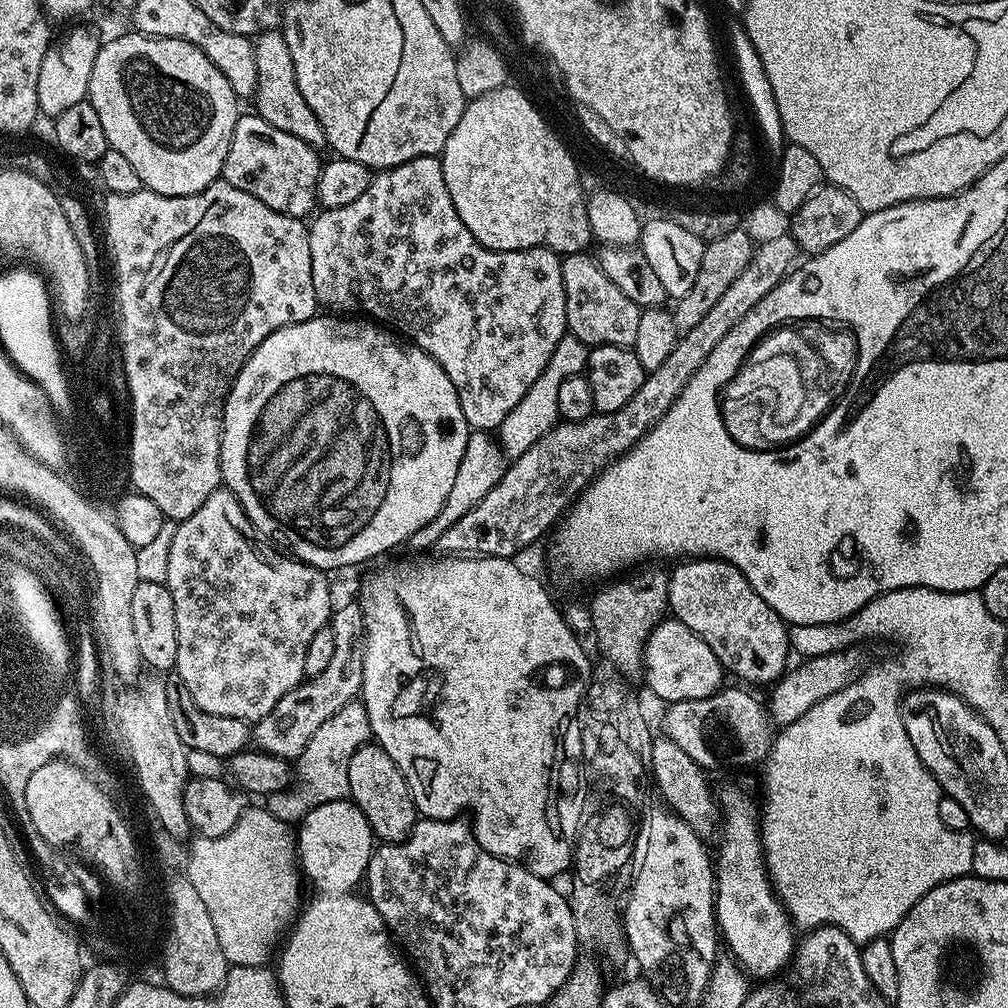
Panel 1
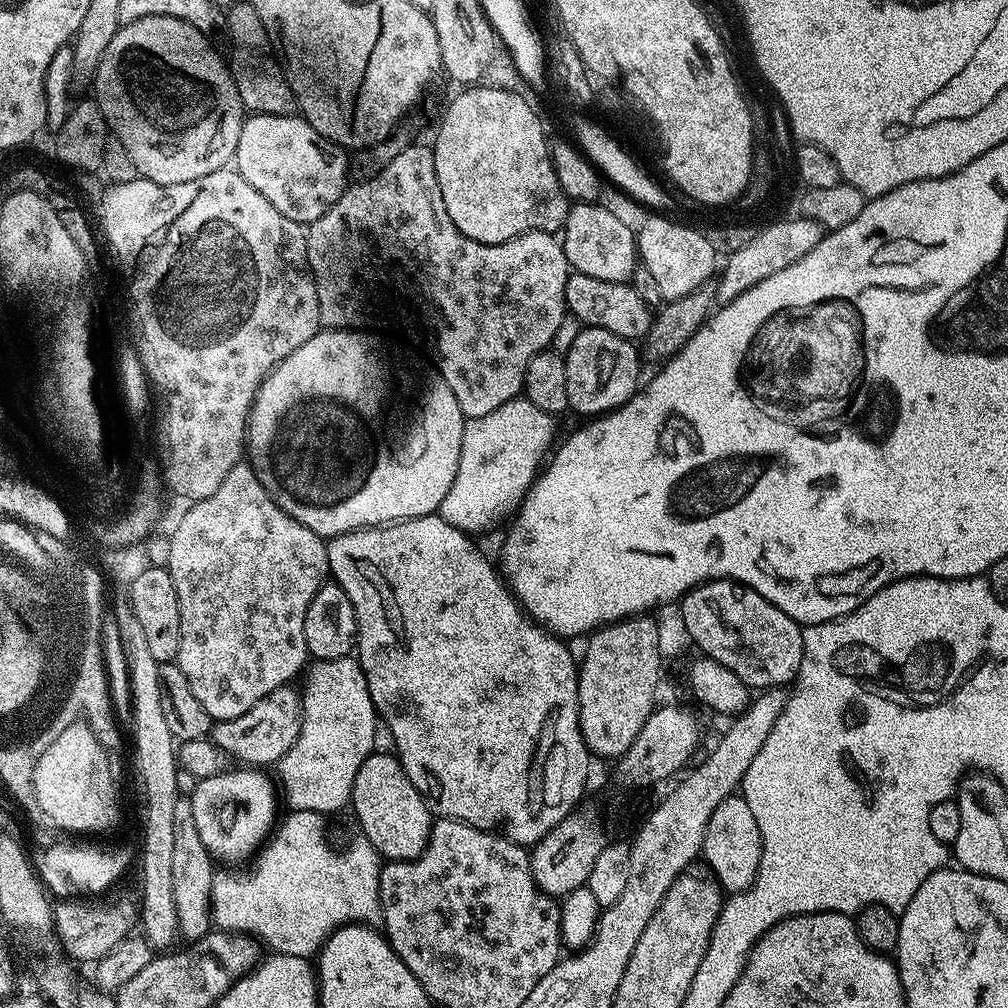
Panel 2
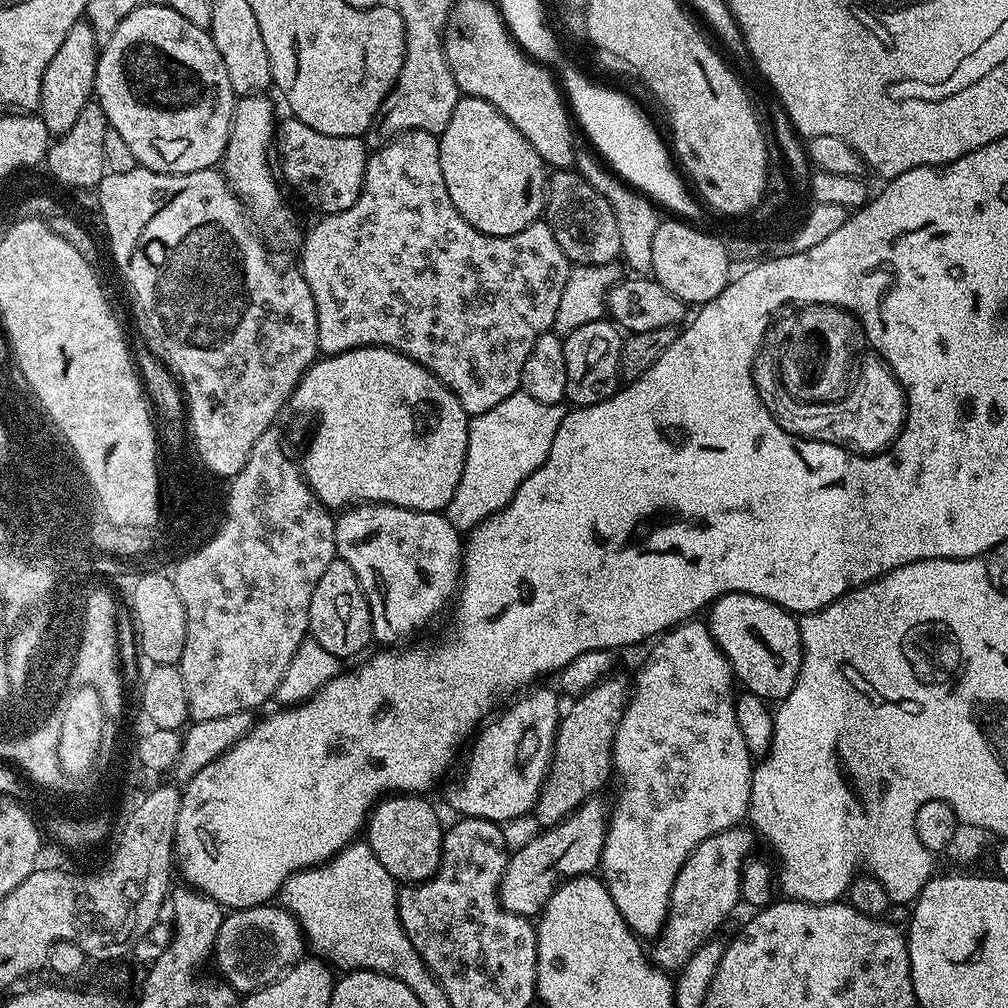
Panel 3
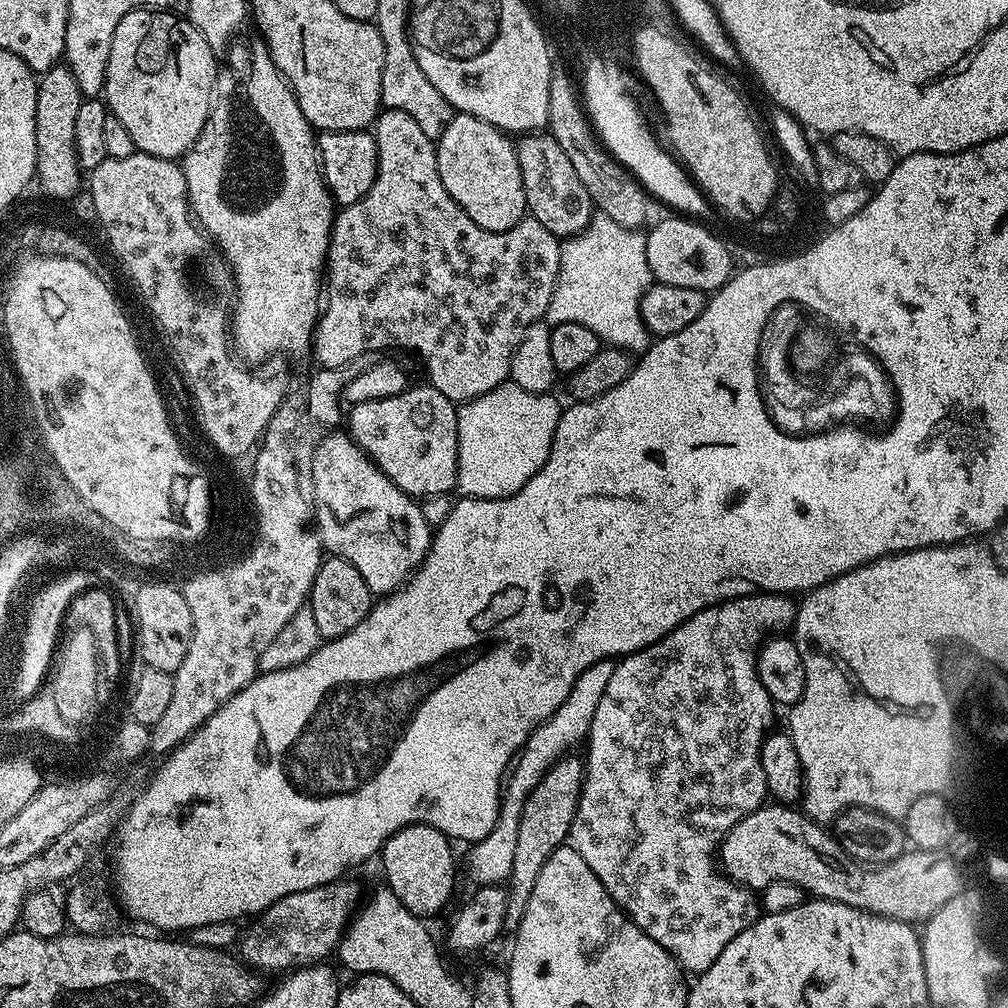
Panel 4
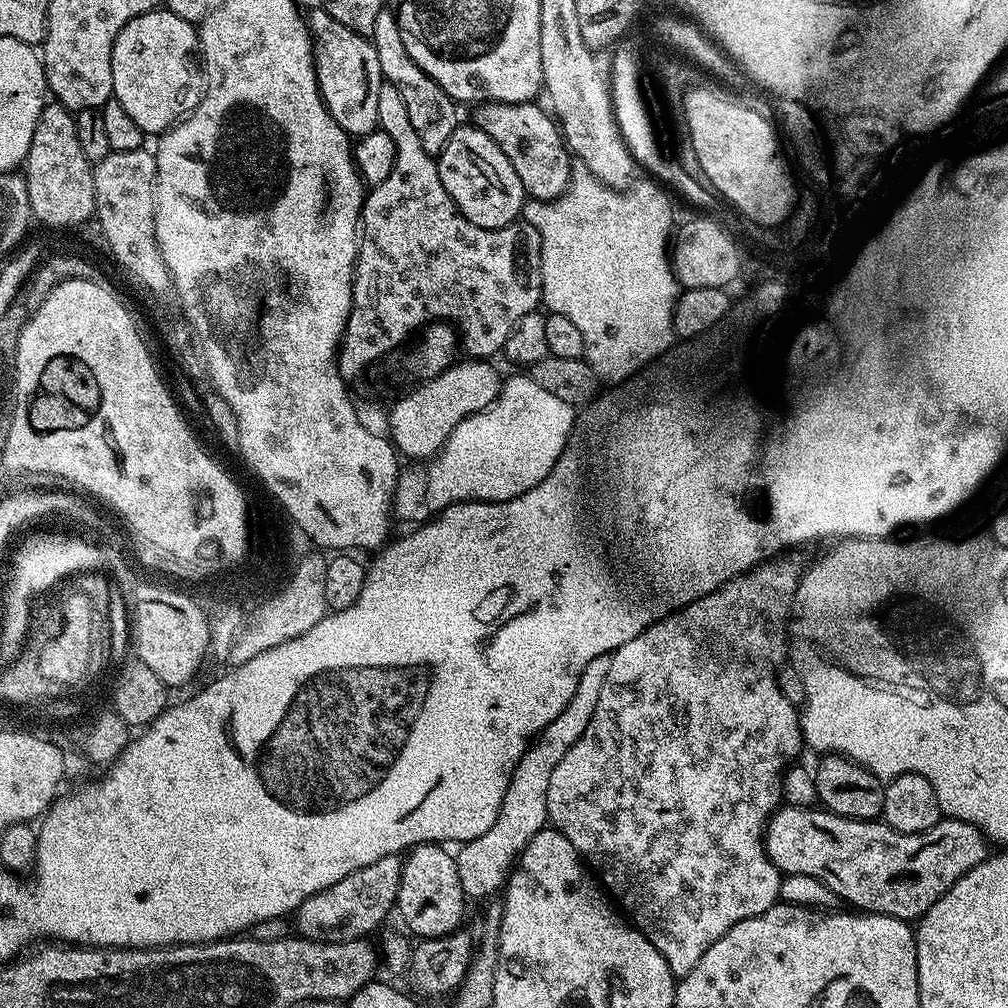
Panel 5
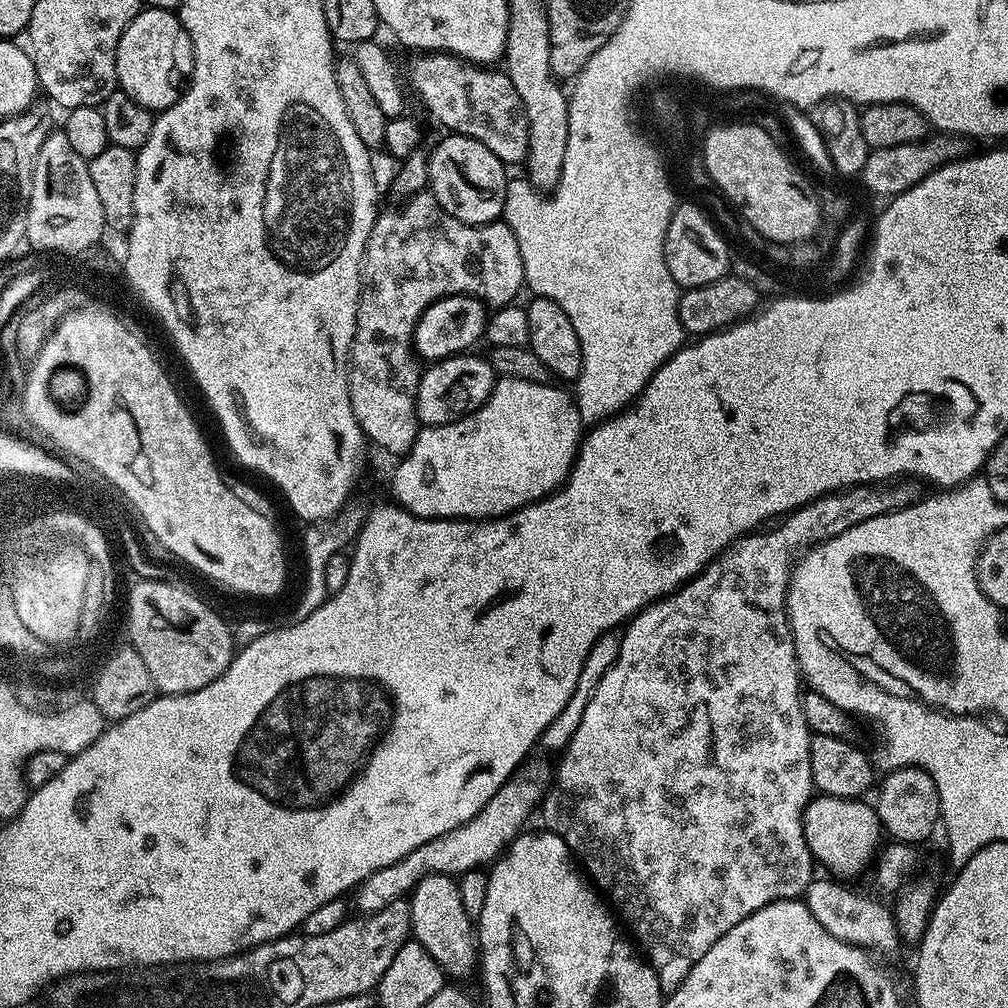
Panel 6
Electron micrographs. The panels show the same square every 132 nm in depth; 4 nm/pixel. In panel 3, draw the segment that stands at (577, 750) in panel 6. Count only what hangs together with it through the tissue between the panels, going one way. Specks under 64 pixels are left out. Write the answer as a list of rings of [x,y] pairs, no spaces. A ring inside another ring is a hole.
[[[689,618],[684,623],[676,625],[675,628],[669,628],[656,643],[651,645],[653,646],[652,653],[649,654],[648,661],[641,666],[636,681],[634,679],[631,681],[628,705],[625,706],[622,718],[616,725],[612,743],[612,771],[615,779],[616,777],[620,779],[621,792],[616,796],[616,805],[613,803],[610,808],[610,815],[607,819],[608,833],[602,846],[599,866],[602,879],[608,885],[610,898],[614,898],[614,906],[618,906],[622,918],[640,938],[645,938],[644,936],[656,938],[663,932],[668,918],[668,903],[674,886],[674,878],[678,878],[678,870],[682,870],[686,858],[699,846],[701,840],[710,838],[715,832],[725,832],[727,828],[735,828],[747,817],[754,771],[754,757],[748,751],[746,738],[742,738],[742,730],[738,730],[736,717],[738,692],[737,689],[732,689],[732,684],[734,685],[732,667],[726,654],[722,654],[722,650],[716,644],[716,639],[712,636],[707,623],[700,618]]]

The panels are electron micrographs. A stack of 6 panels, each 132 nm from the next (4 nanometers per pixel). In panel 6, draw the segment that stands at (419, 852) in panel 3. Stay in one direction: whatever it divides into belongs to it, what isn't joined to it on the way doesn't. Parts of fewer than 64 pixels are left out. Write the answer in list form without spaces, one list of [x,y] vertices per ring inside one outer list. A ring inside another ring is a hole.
[[[428,875],[412,889],[410,903],[412,936],[438,962],[445,977],[464,982],[472,971],[477,971],[478,944],[474,939],[474,921],[466,914],[466,906],[462,906],[459,883],[450,876]]]

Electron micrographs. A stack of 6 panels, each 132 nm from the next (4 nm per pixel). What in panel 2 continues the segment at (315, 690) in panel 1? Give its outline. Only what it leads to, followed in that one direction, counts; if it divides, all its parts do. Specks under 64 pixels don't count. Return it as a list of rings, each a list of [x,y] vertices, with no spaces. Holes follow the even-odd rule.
[[[285,686],[274,690],[262,698],[238,718],[218,720],[213,723],[210,739],[218,750],[222,750],[229,761],[237,760],[237,765],[251,766],[264,770],[276,766],[299,738],[301,721],[301,693]]]

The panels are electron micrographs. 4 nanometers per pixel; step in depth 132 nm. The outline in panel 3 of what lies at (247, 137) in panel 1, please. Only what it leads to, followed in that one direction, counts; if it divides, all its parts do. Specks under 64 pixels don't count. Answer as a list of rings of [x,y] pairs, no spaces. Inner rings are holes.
[[[287,119],[279,121],[274,133],[278,172],[283,183],[287,187],[289,184],[296,191],[297,198],[309,204],[316,214],[350,210],[350,206],[358,202],[358,194],[364,185],[370,155],[365,141],[359,136],[318,134],[318,130],[310,130],[310,126],[298,119]]]

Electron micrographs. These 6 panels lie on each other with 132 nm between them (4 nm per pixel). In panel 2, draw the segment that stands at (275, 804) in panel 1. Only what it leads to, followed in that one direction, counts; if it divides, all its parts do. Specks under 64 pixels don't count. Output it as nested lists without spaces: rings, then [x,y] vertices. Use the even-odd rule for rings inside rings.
[[[352,656],[339,660],[315,661],[307,671],[306,686],[301,691],[301,721],[299,738],[276,765],[280,792],[291,811],[310,811],[331,815],[351,801],[354,778],[362,762],[375,749],[378,713],[370,698],[369,684],[359,661]]]

